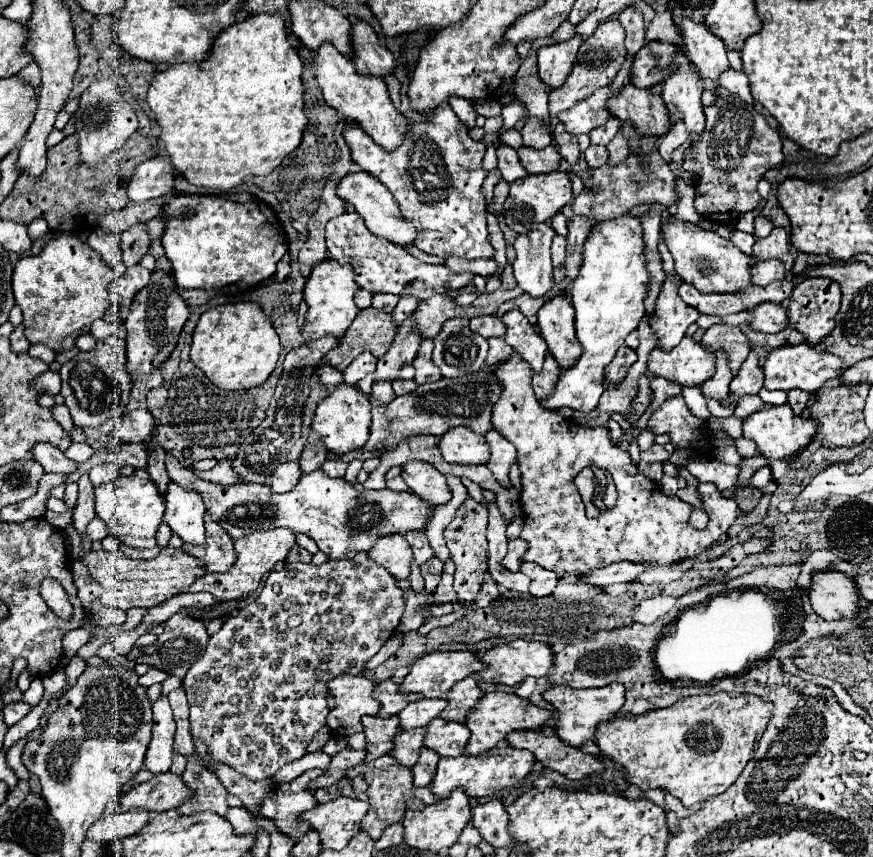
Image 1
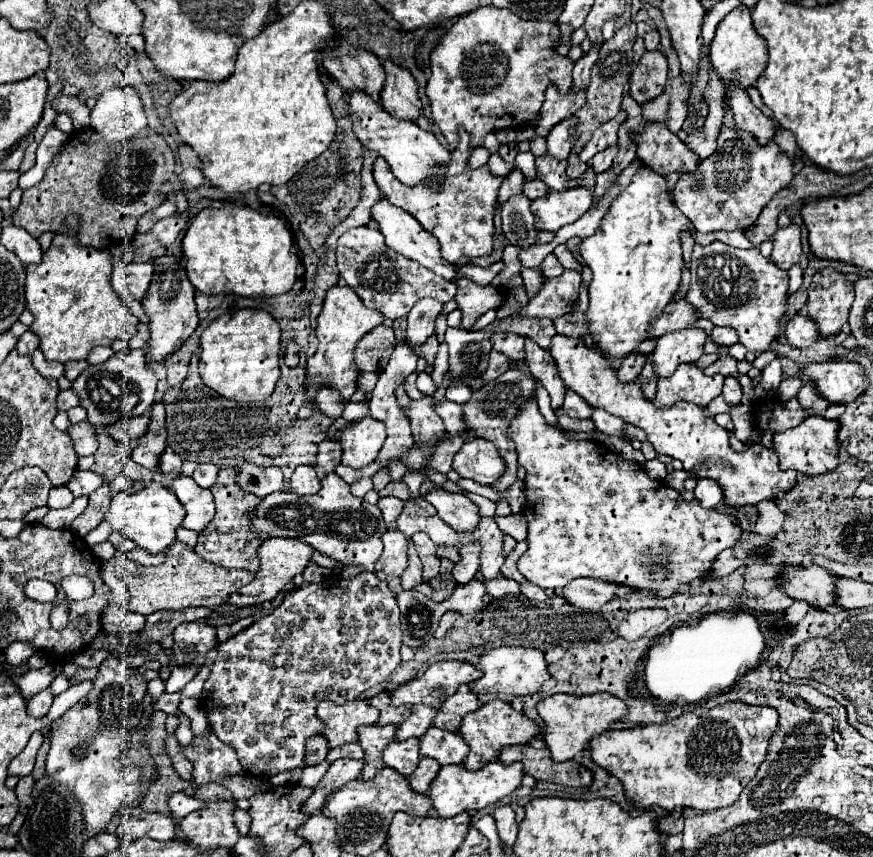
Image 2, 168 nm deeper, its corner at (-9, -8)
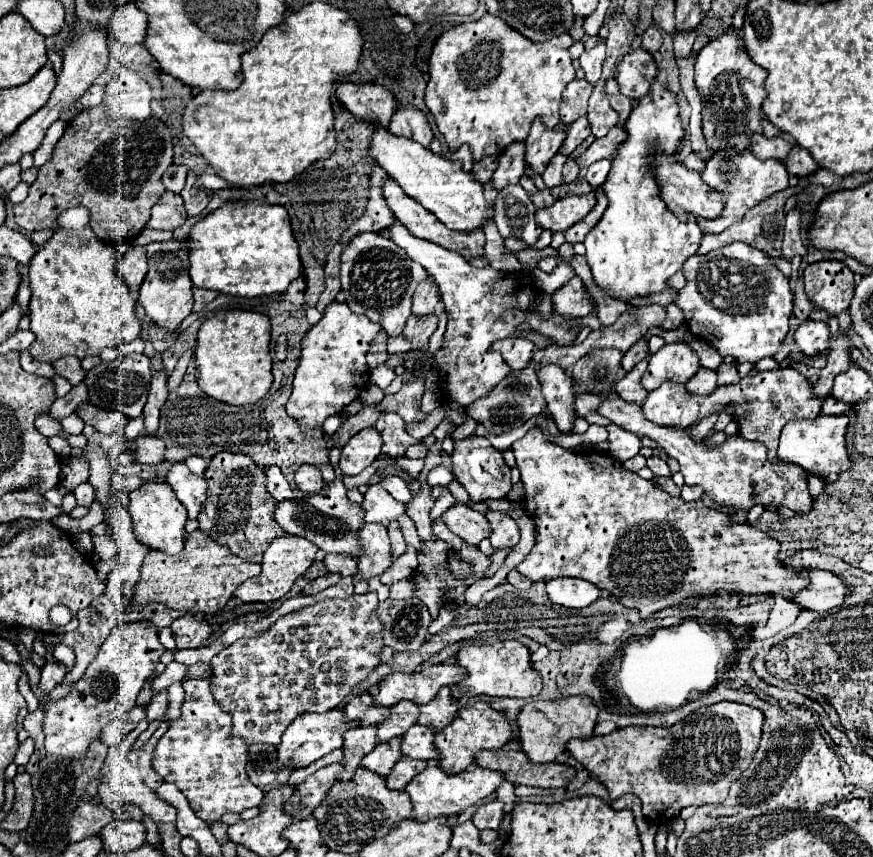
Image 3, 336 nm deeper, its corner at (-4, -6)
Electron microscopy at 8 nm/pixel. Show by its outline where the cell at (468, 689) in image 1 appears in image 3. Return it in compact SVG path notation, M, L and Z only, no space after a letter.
M444 686L434 700L420 706L420 718L418 724L432 726L432 730L442 730L448 726L448 722L454 720L456 712L460 710L460 700L452 696L450 688Z

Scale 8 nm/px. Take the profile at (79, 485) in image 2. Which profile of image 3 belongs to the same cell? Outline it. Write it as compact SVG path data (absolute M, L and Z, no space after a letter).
M82 482L80 486L74 488L72 492L76 496L76 502L82 504L82 506L90 506L92 500L94 500L94 486L90 482Z

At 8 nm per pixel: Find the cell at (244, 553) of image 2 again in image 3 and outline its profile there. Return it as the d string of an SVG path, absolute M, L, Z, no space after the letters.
M218 452L210 460L204 478L208 482L208 498L198 514L200 530L218 546L228 548L234 556L248 562L262 562L262 554L268 544L284 534L272 518L276 500L266 492L262 468L244 454Z

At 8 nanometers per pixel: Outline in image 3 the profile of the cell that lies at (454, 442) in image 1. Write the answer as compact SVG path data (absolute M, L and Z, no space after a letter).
M468 436L460 442L456 442L454 452L452 452L452 460L454 460L454 470L452 472L458 478L458 482L466 488L472 502L482 502L482 500L488 500L488 498L500 500L500 498L506 498L506 494L510 492L510 488L512 488L510 468L504 464L502 452L494 450L492 444L488 442L488 438Z

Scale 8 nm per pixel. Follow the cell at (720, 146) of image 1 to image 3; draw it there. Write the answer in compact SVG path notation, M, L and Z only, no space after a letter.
M722 148L718 150L708 162L702 172L702 178L708 186L720 192L726 198L726 206L718 218L696 218L700 230L704 234L718 234L732 226L734 222L742 220L744 214L760 204L764 198L788 188L788 172L782 160L758 160L750 150L738 152L736 148Z

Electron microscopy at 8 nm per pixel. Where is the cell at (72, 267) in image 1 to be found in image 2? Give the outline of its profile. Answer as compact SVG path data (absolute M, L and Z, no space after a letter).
M69 214L65 218L65 230L55 234L51 248L43 254L43 262L25 268L27 308L35 316L31 330L41 340L39 348L43 356L63 364L69 360L85 360L95 346L109 346L117 338L135 336L139 324L111 282L111 254L81 246L77 240L77 224L77 214Z

